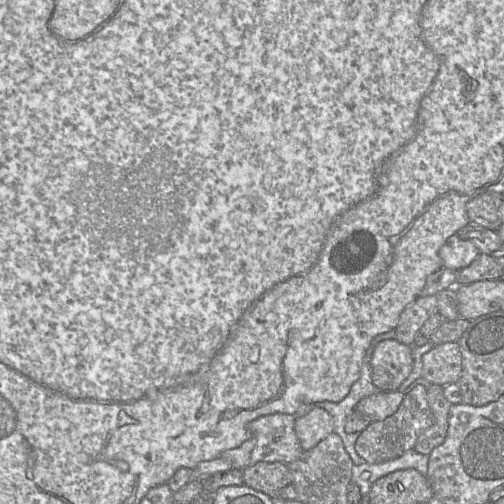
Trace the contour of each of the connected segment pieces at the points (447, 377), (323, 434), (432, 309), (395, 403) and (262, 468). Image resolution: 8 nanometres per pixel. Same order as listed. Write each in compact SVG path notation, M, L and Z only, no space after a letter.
M458 342L433 346L422 357L422 377L430 384L446 386L461 377L462 356Z
M314 409L295 420L295 433L304 452L311 450L334 432L332 416L324 409Z
M437 295L419 296L404 309L395 328L395 339L405 345L414 347L417 332L426 320L437 312Z
M400 391L378 392L360 400L354 411L371 422L381 421L398 410L404 396Z
M258 462L243 470L243 482L279 503L281 490L292 483L292 475L286 464Z

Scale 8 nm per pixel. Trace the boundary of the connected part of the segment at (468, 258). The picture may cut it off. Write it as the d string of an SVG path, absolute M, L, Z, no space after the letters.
M456 233L439 250L442 267L455 271L469 266L479 254L480 251L471 241L460 238Z

